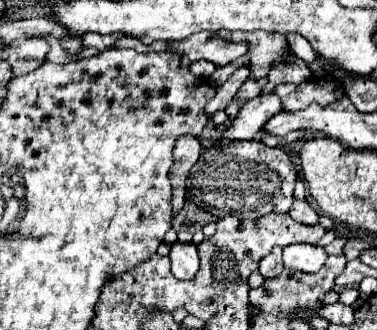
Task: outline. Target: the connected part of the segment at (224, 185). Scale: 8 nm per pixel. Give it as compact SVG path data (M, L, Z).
M235 140L229 148L211 148L201 158L197 164L191 168L191 174L187 178L187 200L197 204L199 208L211 212L217 218L225 216L237 216L237 218L261 218L271 212L289 212L295 198L293 198L293 188L299 180L297 166L291 162L291 156L283 148L269 148L259 140Z

